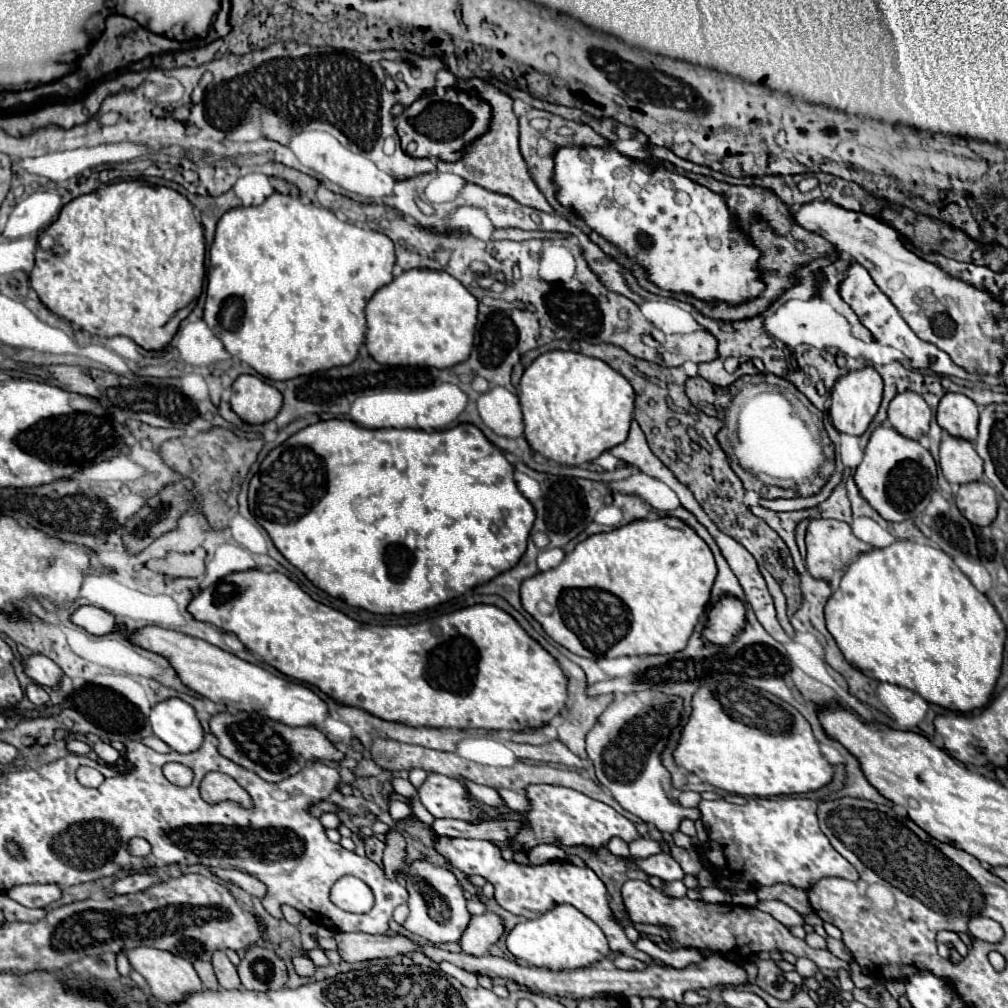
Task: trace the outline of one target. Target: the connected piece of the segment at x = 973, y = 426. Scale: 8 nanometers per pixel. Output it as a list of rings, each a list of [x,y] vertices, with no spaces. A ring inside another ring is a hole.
[[[946,393],[940,399],[936,419],[952,437],[974,441],[978,437],[978,405],[962,393]]]

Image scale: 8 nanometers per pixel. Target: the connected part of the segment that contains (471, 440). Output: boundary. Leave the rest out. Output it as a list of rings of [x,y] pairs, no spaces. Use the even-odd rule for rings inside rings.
[[[344,419],[318,421],[298,431],[266,455],[266,459],[260,465],[260,471],[250,481],[248,507],[256,523],[266,529],[276,549],[296,569],[300,569],[318,589],[322,589],[330,597],[346,601],[352,607],[360,607],[378,615],[404,615],[436,607],[512,569],[526,551],[528,533],[534,523],[534,507],[518,491],[514,483],[514,467],[506,461],[504,453],[484,437],[484,433],[478,427],[466,423],[456,425],[452,429],[426,433],[414,429],[364,429]]]

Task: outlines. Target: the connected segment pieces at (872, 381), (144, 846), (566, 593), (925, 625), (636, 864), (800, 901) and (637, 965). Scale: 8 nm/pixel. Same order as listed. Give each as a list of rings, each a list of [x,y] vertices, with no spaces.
[[[864,367],[862,371],[850,371],[846,375],[842,375],[830,395],[830,417],[834,427],[840,433],[848,433],[848,435],[856,435],[860,437],[870,421],[874,419],[878,407],[882,401],[882,377],[878,375],[878,371],[874,367]]]
[[[134,837],[134,839],[128,841],[128,851],[130,851],[130,855],[134,855],[134,857],[146,857],[146,855],[150,855],[152,847],[150,847],[150,843],[146,843],[146,839]]]
[[[658,517],[588,537],[558,567],[526,579],[520,587],[520,599],[522,607],[542,625],[548,637],[580,657],[670,655],[686,647],[710,599],[714,579],[716,563],[710,547],[680,519]]]
[[[896,541],[890,547],[884,549],[872,549],[868,553],[862,553],[844,573],[838,591],[832,593],[832,597],[826,603],[826,627],[832,633],[832,637],[836,639],[842,655],[846,657],[846,661],[860,669],[860,671],[870,671],[874,679],[884,681],[884,683],[894,683],[900,687],[906,687],[918,695],[922,695],[928,703],[936,703],[944,709],[950,711],[958,711],[958,713],[970,713],[974,709],[980,709],[988,703],[994,685],[1000,677],[1000,667],[1002,667],[1002,657],[1004,657],[1004,643],[1006,643],[1006,627],[998,615],[998,611],[994,609],[994,605],[988,601],[986,595],[982,595],[972,583],[970,579],[960,571],[960,567],[952,561],[950,555],[946,555],[942,549],[926,545],[926,543],[914,543],[914,541]]]
[[[664,851],[656,853],[656,855],[650,855],[650,857],[644,857],[644,859],[626,857],[624,861],[626,861],[626,865],[630,869],[642,869],[644,873],[660,877],[664,881],[674,881],[674,879],[682,879],[684,877],[682,867]]]
[[[778,885],[778,887],[758,887],[756,895],[760,901],[782,901],[788,907],[792,907],[794,911],[798,911],[800,915],[806,915],[812,911],[810,901],[808,901],[808,893],[806,891],[798,891],[794,887],[786,887],[786,885]]]
[[[618,955],[614,959],[614,965],[618,969],[626,969],[626,971],[642,971],[646,969],[646,963],[642,963],[640,959],[634,959],[634,957],[628,957],[628,955]]]

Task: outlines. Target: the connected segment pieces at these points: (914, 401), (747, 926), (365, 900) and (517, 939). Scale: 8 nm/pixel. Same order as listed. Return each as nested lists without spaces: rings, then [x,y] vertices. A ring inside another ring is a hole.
[[[912,391],[898,393],[888,407],[888,421],[890,425],[904,437],[918,441],[922,435],[928,433],[932,411],[926,401]]]
[[[626,881],[622,885],[622,899],[626,911],[634,923],[654,923],[658,927],[668,927],[672,949],[676,947],[694,947],[694,949],[708,949],[710,953],[722,955],[734,963],[746,963],[752,955],[760,951],[768,953],[782,953],[788,951],[794,957],[806,957],[814,961],[820,969],[850,971],[850,965],[828,949],[812,949],[806,945],[804,939],[794,937],[780,921],[776,921],[770,913],[760,911],[758,907],[740,907],[740,905],[712,905],[704,901],[692,901],[688,897],[668,897],[662,891],[654,889],[646,881]]]
[[[346,875],[334,883],[330,899],[334,905],[350,913],[366,913],[374,905],[374,895],[370,887],[352,875]]]
[[[556,905],[538,919],[518,923],[508,933],[506,945],[516,959],[550,971],[572,971],[580,967],[590,967],[610,953],[602,929],[572,905]]]

